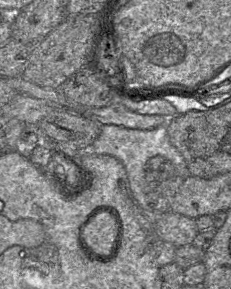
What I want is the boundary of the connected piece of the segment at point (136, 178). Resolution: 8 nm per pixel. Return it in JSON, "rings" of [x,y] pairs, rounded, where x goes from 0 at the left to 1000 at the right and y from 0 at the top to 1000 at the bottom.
{"rings":[[[437,433],[433,460],[394,498],[390,519],[411,533],[459,533],[502,543],[541,578],[558,647],[584,699],[623,727],[623,744],[649,754],[662,772],[684,751],[675,734],[649,716],[632,668],[623,664],[623,616],[632,602],[632,567],[667,540],[706,540],[736,557],[762,588],[762,606],[810,616],[823,595],[810,564],[775,519],[740,495],[723,453],[723,436],[684,436],[662,446],[571,446],[515,433]]]}

